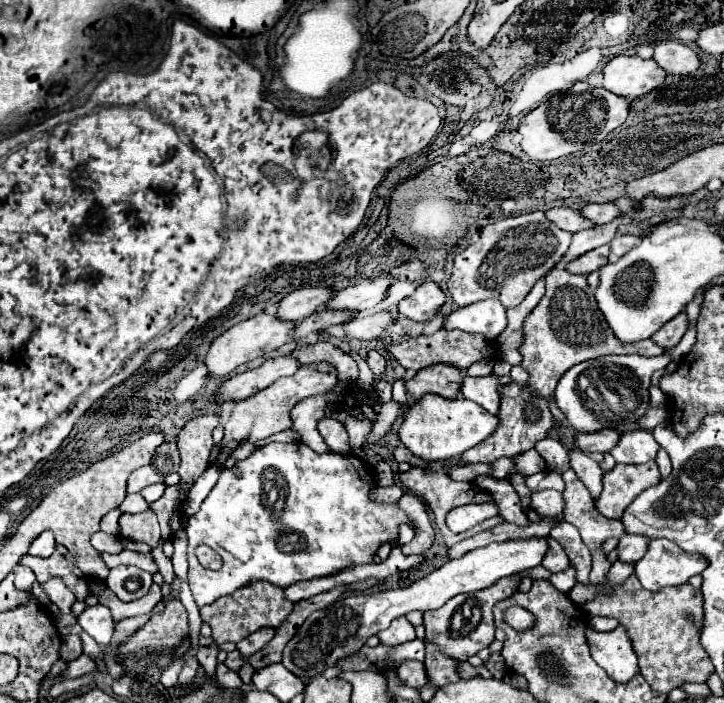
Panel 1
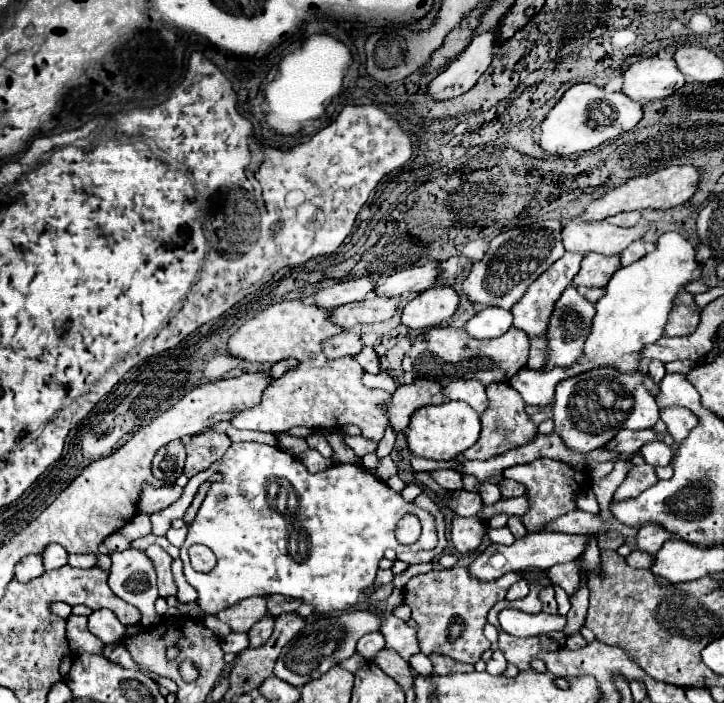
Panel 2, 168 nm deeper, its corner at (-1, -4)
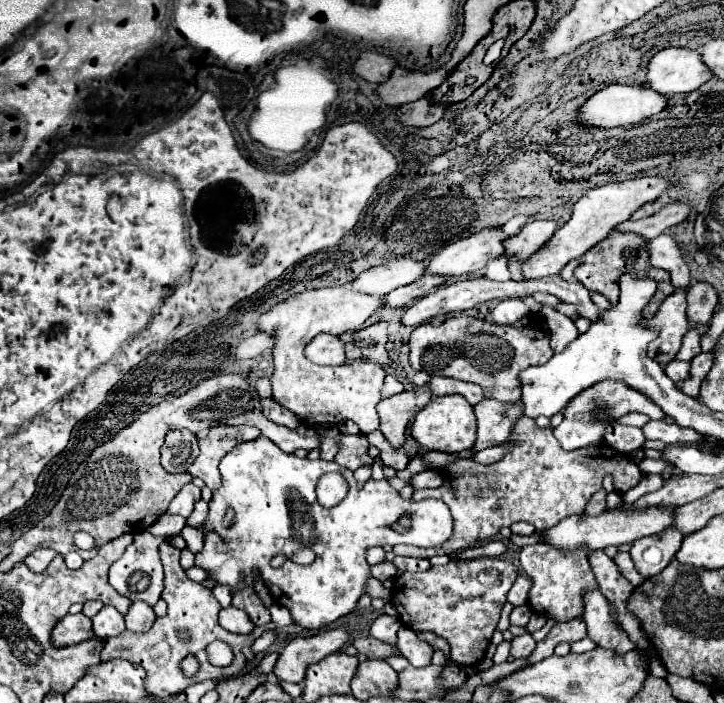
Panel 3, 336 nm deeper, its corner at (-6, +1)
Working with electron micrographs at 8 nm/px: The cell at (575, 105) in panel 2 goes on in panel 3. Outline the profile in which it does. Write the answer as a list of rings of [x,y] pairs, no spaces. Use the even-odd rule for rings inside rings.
[[[608,85],[602,87],[596,95],[592,95],[580,109],[578,109],[578,121],[584,125],[594,127],[620,127],[630,123],[640,123],[642,119],[648,119],[668,107],[668,97],[656,93],[648,87],[630,87],[630,85]]]

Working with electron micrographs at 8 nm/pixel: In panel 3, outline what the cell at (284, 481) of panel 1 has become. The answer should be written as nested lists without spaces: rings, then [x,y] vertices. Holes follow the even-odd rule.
[[[260,435],[254,441],[236,445],[228,453],[228,457],[220,461],[220,473],[222,473],[222,487],[214,491],[208,523],[200,529],[204,533],[204,549],[196,555],[196,567],[206,569],[210,573],[210,579],[222,585],[232,585],[234,591],[238,587],[240,575],[246,575],[248,583],[252,583],[254,571],[258,569],[260,571],[258,577],[266,583],[274,601],[286,607],[292,615],[292,621],[304,629],[328,627],[330,623],[338,621],[340,617],[356,609],[356,603],[364,591],[366,579],[370,577],[370,565],[366,561],[366,551],[370,547],[376,547],[376,545],[384,547],[384,545],[398,545],[398,543],[408,543],[416,547],[436,547],[448,541],[448,537],[452,535],[452,515],[442,501],[424,499],[416,503],[412,499],[402,499],[400,493],[386,483],[386,479],[382,481],[370,479],[366,485],[358,485],[350,469],[342,469],[334,461],[330,463],[322,459],[310,461],[310,459],[300,459],[296,455],[288,455],[264,435]],[[332,471],[344,475],[344,479],[348,481],[348,495],[336,507],[324,509],[316,499],[316,483],[320,475],[332,473]],[[228,509],[234,511],[232,527],[222,525],[222,519]],[[404,515],[412,519],[408,531],[398,533],[390,529],[390,525],[400,521],[400,517]],[[300,547],[310,547],[316,551],[316,561],[312,565],[302,567],[292,561],[292,553]],[[278,553],[286,555],[286,563],[280,569],[274,569],[270,567],[270,559]]]

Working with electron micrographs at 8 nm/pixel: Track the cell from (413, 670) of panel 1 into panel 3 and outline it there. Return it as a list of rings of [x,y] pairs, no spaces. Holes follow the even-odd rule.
[[[354,637],[352,645],[356,647],[358,653],[366,655],[368,659],[384,659],[392,655],[392,645],[386,645],[374,637]]]

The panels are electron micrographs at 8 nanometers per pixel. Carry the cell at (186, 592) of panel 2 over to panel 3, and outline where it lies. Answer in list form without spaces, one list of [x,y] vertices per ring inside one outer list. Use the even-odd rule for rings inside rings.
[[[216,585],[212,591],[222,607],[228,607],[232,603],[232,589],[228,589],[226,585]]]

